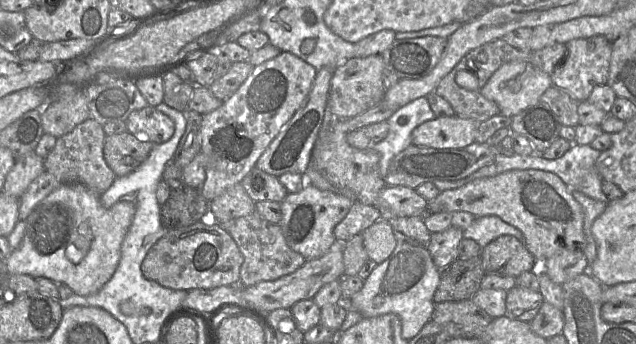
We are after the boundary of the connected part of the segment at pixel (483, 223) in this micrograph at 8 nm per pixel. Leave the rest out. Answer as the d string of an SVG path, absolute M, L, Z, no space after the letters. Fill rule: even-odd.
M497 216L476 217L462 233L464 238L474 240L481 249L502 235L513 236L525 245L522 232Z

